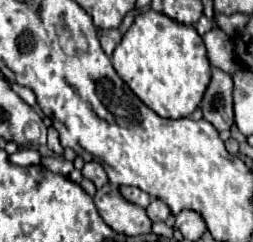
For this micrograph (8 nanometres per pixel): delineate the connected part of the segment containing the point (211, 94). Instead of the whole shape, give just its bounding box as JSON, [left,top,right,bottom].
[200,67,234,131]

